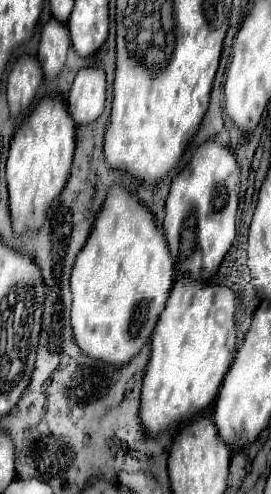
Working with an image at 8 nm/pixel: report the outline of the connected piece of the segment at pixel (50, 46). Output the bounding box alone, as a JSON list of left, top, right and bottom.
[38,19,70,77]

